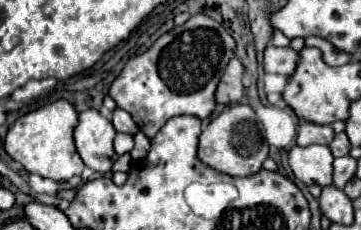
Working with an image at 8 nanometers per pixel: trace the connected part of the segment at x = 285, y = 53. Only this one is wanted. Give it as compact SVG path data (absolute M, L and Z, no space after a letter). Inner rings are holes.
M273 44L267 46L265 50L265 72L275 72L275 74L285 74L291 76L297 68L299 62L299 52L295 52L293 48L277 48Z

